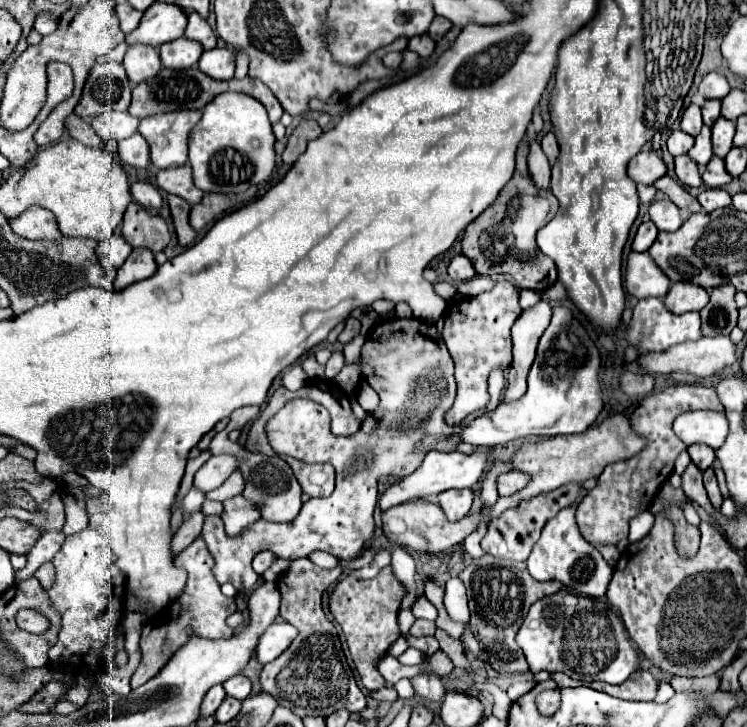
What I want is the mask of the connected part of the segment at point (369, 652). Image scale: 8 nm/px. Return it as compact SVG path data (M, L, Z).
M390 565L384 567L374 579L344 577L342 581L338 581L334 591L330 593L330 599L328 599L330 613L340 623L340 627L346 635L346 641L348 641L348 647L352 653L352 661L360 673L362 685L368 691L378 691L386 685L386 681L382 679L382 675L376 669L376 659L380 655L384 655L388 651L388 647L402 635L396 617L398 617L398 609L400 609L404 595L406 595L406 589L402 583L398 583Z

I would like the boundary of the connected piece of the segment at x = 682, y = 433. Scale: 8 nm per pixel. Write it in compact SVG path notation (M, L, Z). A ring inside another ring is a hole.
M688 411L676 417L674 433L686 445L704 443L716 451L728 437L728 419L720 411Z

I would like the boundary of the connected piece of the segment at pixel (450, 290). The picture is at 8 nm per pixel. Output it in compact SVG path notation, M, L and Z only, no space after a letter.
M438 281L438 283L436 283L436 293L438 293L442 299L450 301L450 299L456 295L456 289L454 289L454 285L452 285L450 281Z

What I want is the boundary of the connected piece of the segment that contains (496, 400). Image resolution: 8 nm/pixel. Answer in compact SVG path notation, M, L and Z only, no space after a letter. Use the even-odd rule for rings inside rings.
M492 371L492 373L490 373L490 387L488 387L492 399L490 399L488 407L486 407L486 411L492 411L494 407L500 405L500 395L502 395L504 385L506 385L506 379L504 379L502 371Z

